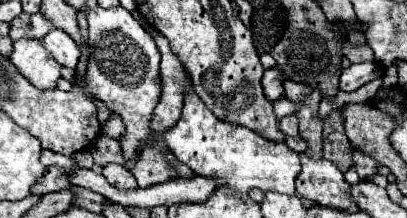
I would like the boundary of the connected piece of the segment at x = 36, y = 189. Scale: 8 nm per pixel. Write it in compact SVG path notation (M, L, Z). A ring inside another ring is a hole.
M48 167L44 177L32 187L32 193L36 195L46 195L46 193L54 193L54 191L62 191L70 185L68 181L68 171L60 169L60 167Z

